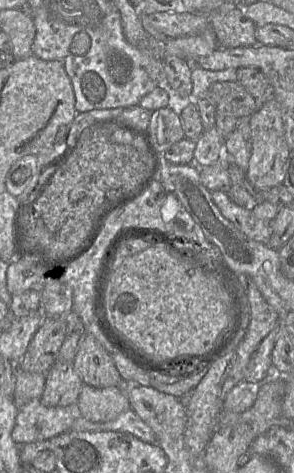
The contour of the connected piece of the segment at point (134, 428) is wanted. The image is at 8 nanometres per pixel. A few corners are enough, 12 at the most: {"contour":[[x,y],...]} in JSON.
{"contour":[[130,408],[108,422],[76,419],[72,431],[118,431],[157,444],[154,431]]}

